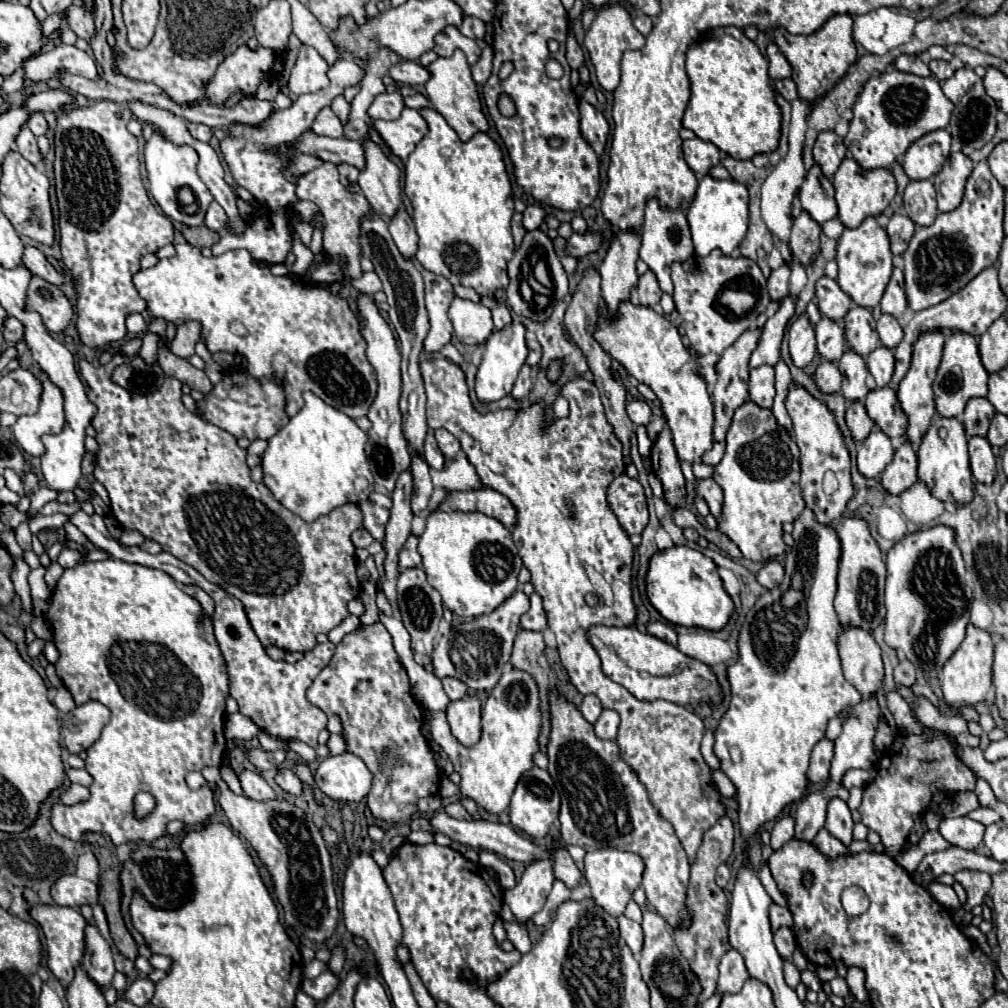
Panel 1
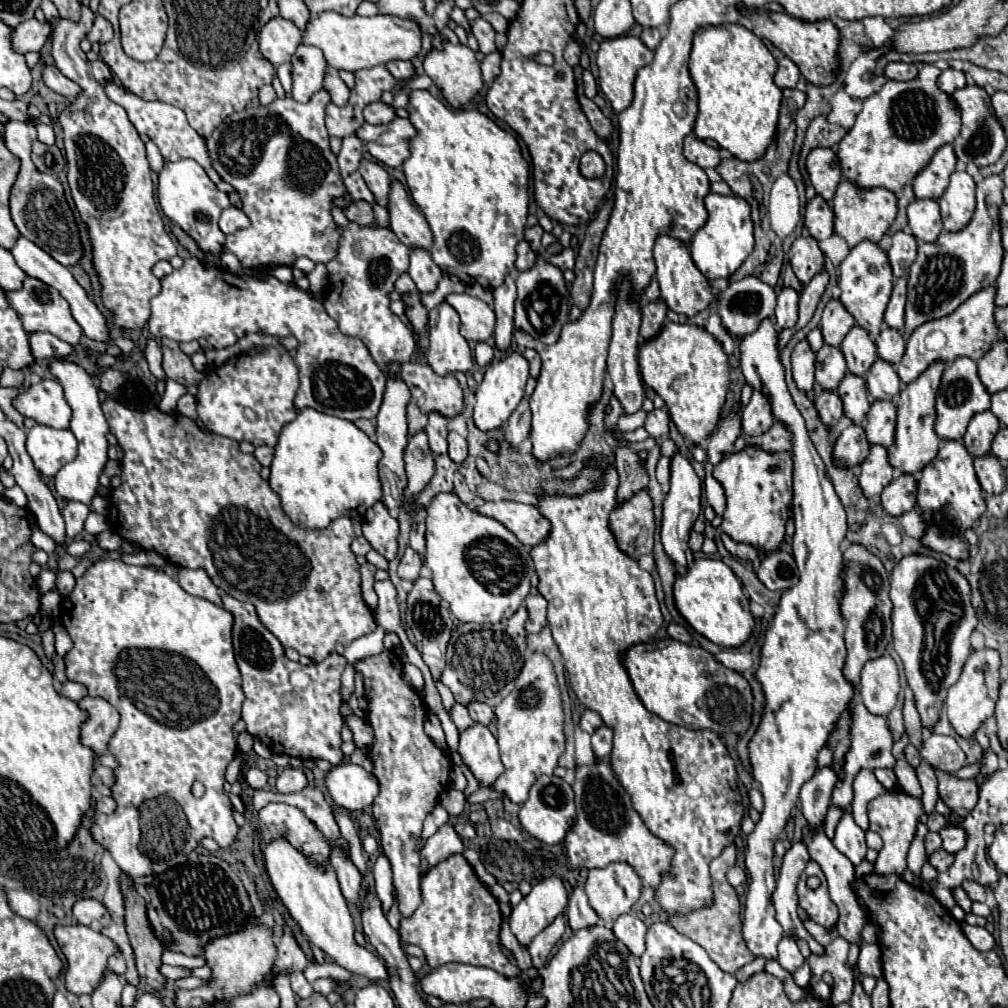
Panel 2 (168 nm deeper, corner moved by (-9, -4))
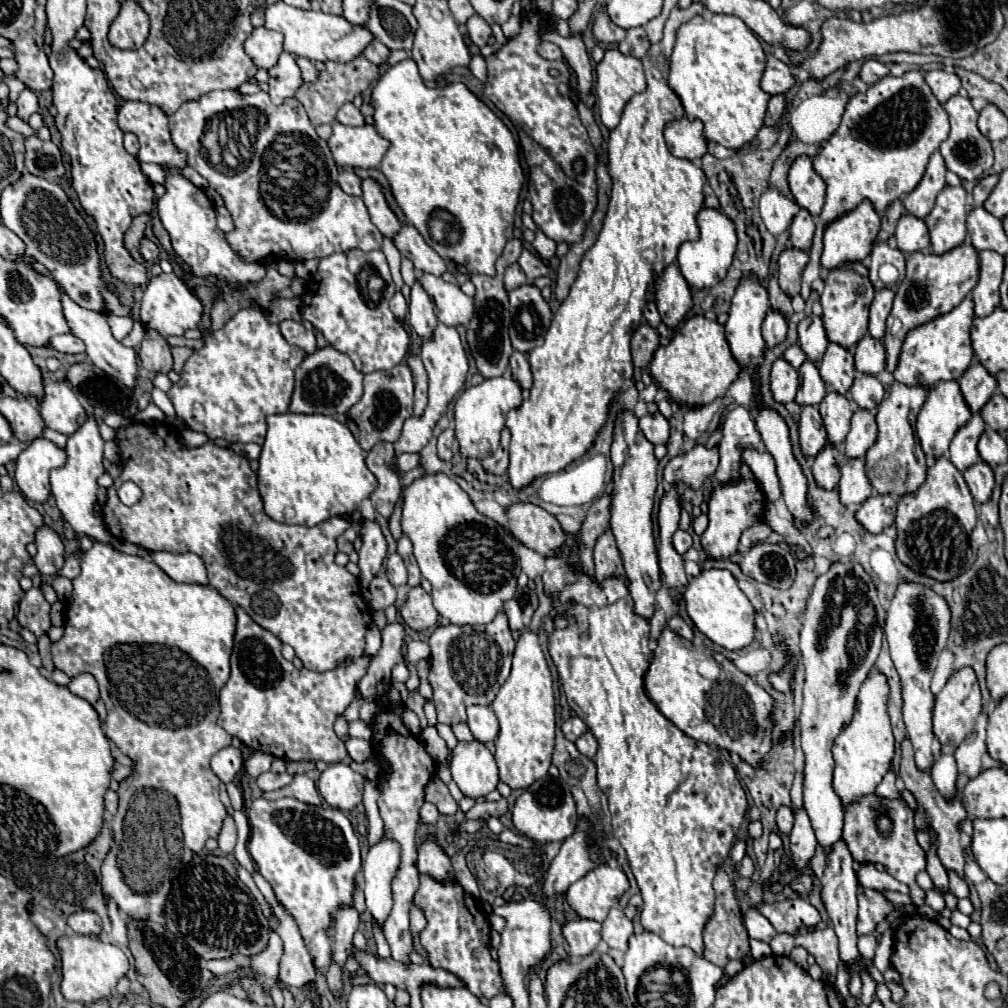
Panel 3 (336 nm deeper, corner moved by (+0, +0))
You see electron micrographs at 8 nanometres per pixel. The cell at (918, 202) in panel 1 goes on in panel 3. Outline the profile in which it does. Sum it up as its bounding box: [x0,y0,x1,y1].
[894,213,930,253]

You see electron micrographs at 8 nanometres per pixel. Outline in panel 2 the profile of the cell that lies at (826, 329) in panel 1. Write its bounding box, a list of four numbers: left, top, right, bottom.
[815,345,847,389]

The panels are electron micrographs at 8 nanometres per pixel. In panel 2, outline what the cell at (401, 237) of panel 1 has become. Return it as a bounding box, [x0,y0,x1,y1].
[409,249,441,293]

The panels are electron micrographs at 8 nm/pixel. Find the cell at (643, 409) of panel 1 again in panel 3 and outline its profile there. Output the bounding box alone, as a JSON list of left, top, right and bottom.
[640,413,670,445]

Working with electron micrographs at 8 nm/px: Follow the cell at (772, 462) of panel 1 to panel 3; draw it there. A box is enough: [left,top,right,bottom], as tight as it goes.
[700,465,764,561]

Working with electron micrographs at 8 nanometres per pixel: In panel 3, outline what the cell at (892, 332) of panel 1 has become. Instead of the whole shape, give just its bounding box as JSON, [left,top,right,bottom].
[854,335,886,375]

